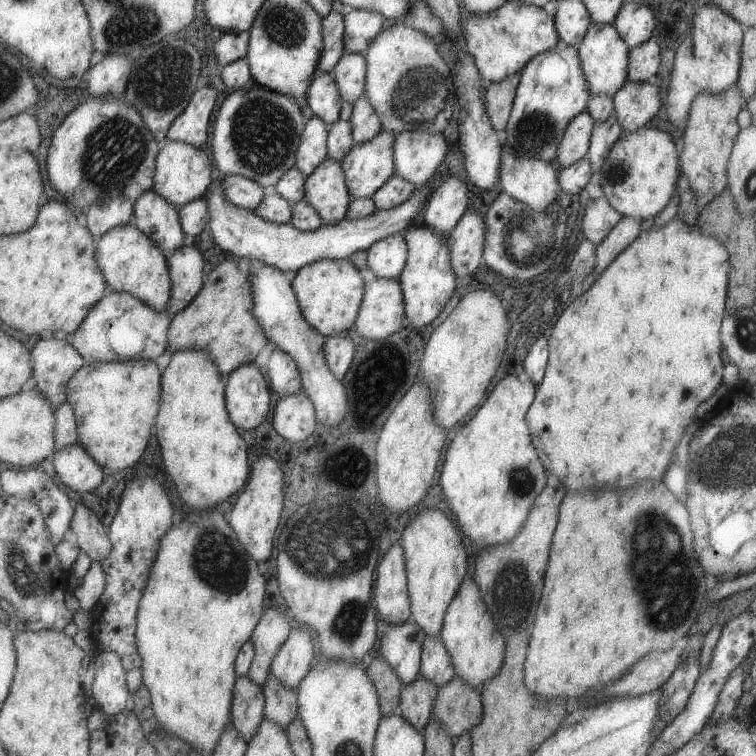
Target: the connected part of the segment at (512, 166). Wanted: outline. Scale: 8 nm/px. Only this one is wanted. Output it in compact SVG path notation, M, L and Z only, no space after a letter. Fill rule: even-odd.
M503 141L502 160L500 160L500 184L502 190L515 200L530 206L536 212L542 212L544 208L552 206L552 202L556 202L558 194L562 191L558 176L555 166L544 162L544 160L518 156L518 152L514 152Z

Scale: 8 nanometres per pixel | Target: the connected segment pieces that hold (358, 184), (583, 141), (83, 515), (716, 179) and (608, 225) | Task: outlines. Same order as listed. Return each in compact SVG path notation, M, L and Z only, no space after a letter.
M382 130L372 140L354 147L341 162L351 198L372 198L395 175L395 134Z
M588 110L576 116L568 124L564 138L558 144L558 156L556 158L558 158L559 168L566 169L574 162L587 157L594 126L594 118Z
M74 504L71 529L76 534L76 545L86 552L92 562L101 562L112 552L112 542L100 518L84 504Z
M732 84L732 88L710 94L700 92L694 98L694 104L690 108L688 124L681 131L684 138L684 148L680 153L681 174L685 177L687 185L694 190L698 197L706 197L708 202L720 196L728 184L728 162L732 148L738 134L745 122L744 98L738 92L738 84Z
M605 197L592 199L586 206L586 215L582 224L585 238L594 246L598 246L620 220L622 215L609 204Z

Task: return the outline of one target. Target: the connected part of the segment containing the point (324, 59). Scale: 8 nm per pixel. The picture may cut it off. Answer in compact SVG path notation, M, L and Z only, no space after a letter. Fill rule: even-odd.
M332 10L322 20L323 48L320 54L318 67L322 72L332 73L340 58L346 53L344 48L344 16L336 10Z

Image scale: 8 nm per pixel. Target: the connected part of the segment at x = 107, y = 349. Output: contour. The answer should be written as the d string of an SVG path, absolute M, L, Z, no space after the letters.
M109 290L88 312L82 325L70 337L73 348L82 356L85 364L124 361L129 359L156 359L168 347L168 328L172 315L167 310L156 312L148 304L142 304L128 292Z

